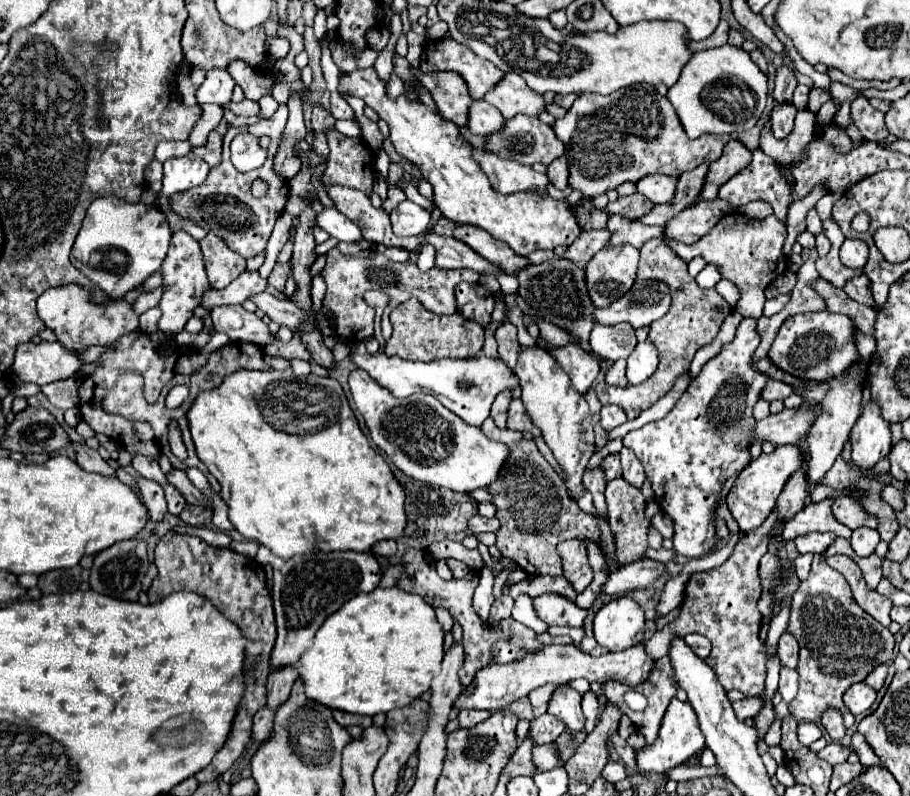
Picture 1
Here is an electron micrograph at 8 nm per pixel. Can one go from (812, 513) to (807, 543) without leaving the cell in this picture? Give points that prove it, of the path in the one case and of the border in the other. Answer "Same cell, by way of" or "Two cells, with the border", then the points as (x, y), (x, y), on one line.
Two cells, with the border (792, 542), (796, 537), (815, 532), (834, 533), (834, 535), (837, 536), (837, 538)

